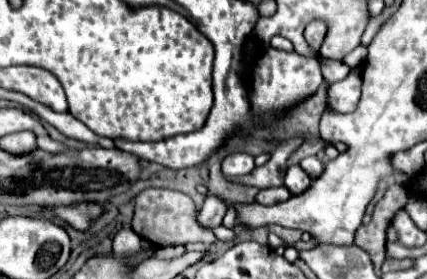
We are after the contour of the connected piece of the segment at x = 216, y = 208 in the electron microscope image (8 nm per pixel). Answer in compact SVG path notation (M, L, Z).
M207 195L205 203L203 203L203 207L201 207L201 213L199 213L199 223L201 223L203 227L209 227L209 229L221 225L221 221L223 221L223 217L225 217L225 209L228 209L228 206L221 197L217 197L217 195Z

